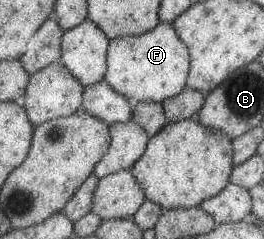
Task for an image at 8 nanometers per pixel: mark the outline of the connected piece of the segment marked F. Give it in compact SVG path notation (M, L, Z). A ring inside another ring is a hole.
M160 21L152 30L144 34L128 35L109 40L105 56L106 70L103 80L106 84L131 102L144 101L160 103L165 98L176 96L184 87L189 71L189 52L178 38L172 23Z

